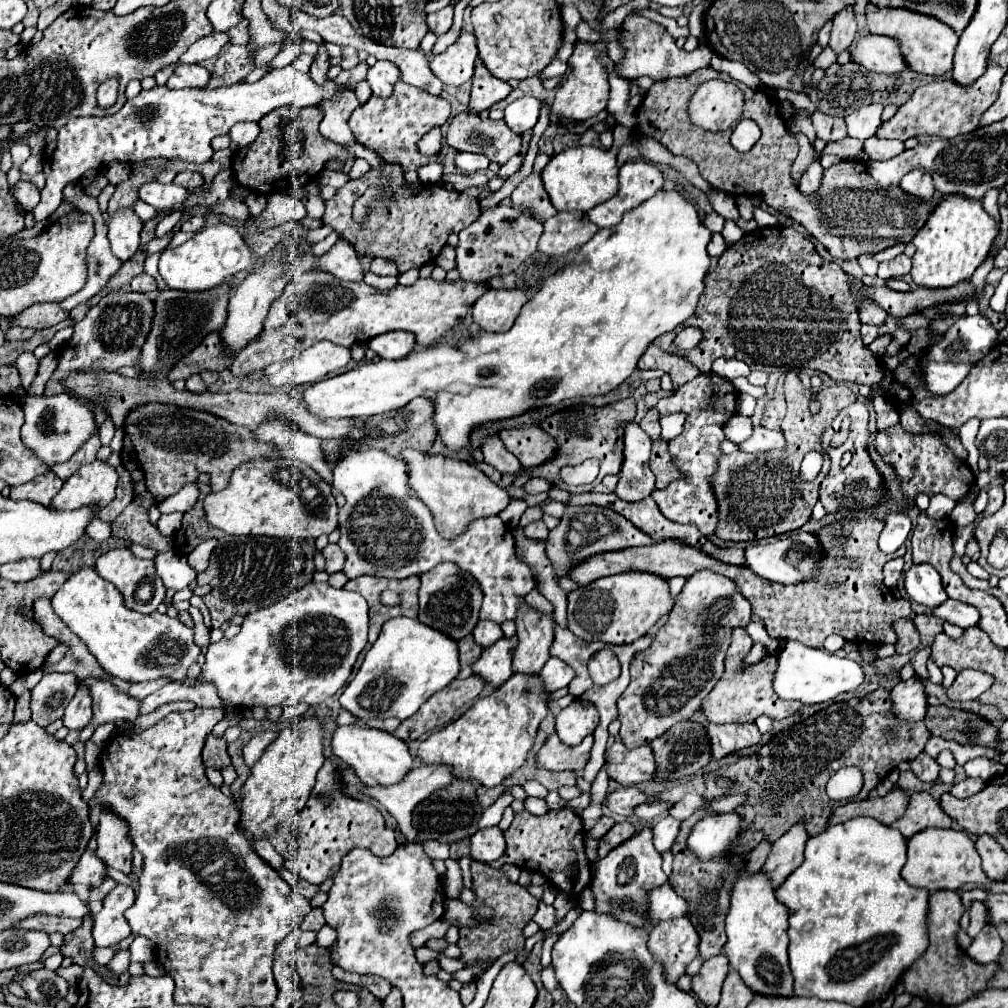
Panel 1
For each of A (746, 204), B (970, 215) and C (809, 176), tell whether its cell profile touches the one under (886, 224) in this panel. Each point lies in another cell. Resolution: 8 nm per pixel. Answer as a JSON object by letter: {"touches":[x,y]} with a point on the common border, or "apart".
{"A":{"touches":[746,194]},"B":{"touches":[925,222]},"C":{"touches":[818,191]}}

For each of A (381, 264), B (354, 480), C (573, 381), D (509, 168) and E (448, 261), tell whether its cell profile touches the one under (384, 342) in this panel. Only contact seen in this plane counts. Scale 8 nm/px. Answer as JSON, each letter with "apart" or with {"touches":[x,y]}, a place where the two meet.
{"A":"apart","B":"apart","C":{"touches":[396,359]},"D":"apart","E":"apart"}

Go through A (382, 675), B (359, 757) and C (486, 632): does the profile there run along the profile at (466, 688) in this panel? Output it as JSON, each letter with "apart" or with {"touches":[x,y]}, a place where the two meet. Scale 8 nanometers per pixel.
{"A":{"touches":[428,699]},"B":{"touches":[399,737]},"C":"apart"}

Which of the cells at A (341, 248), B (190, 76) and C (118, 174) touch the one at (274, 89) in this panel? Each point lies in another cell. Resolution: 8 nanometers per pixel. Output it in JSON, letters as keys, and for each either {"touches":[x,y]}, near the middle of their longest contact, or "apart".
{"A":"apart","B":{"touches":[185,87]},"C":{"touches":[117,161]}}

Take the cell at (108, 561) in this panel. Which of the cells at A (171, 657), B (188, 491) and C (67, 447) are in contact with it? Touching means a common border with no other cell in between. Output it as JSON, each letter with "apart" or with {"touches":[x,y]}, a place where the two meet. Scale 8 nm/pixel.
{"A":{"touches":[121,593]},"B":"apart","C":"apart"}

